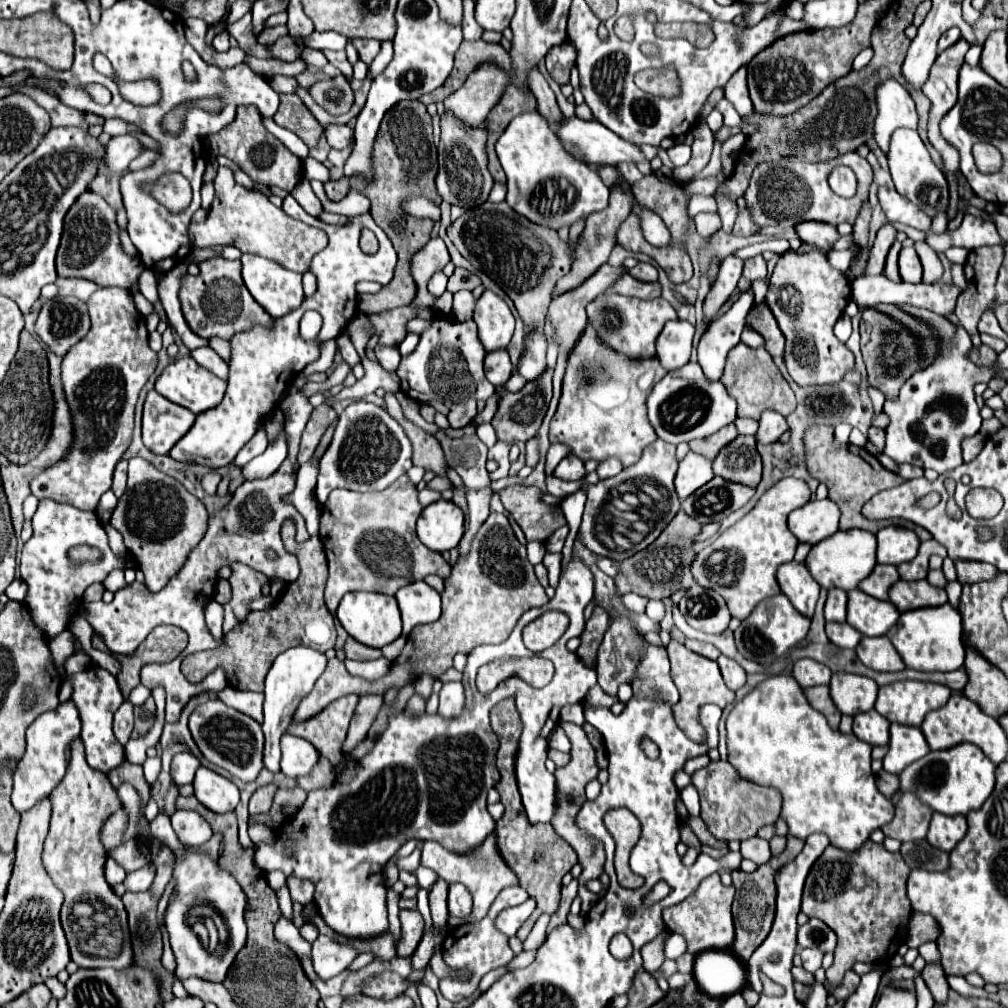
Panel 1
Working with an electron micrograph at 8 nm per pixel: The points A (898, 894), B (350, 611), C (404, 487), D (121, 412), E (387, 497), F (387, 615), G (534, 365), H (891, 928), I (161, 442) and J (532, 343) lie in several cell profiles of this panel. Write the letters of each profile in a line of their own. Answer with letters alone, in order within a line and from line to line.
A H
B F
C E
D
G J
I

